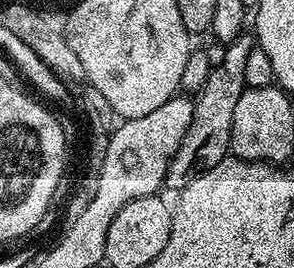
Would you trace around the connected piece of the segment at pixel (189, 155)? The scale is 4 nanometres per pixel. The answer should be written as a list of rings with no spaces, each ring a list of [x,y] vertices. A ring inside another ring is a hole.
[[[242,32],[234,42],[228,43],[223,64],[213,68],[200,90],[196,91],[191,128],[187,128],[187,136],[183,136],[183,144],[179,144],[167,168],[165,186],[173,189],[173,192],[180,192],[203,168],[215,168],[215,164],[222,162],[230,153],[231,119],[239,96],[247,88],[243,80],[243,67],[247,64],[247,55],[253,51],[254,45],[254,35],[249,32]]]

